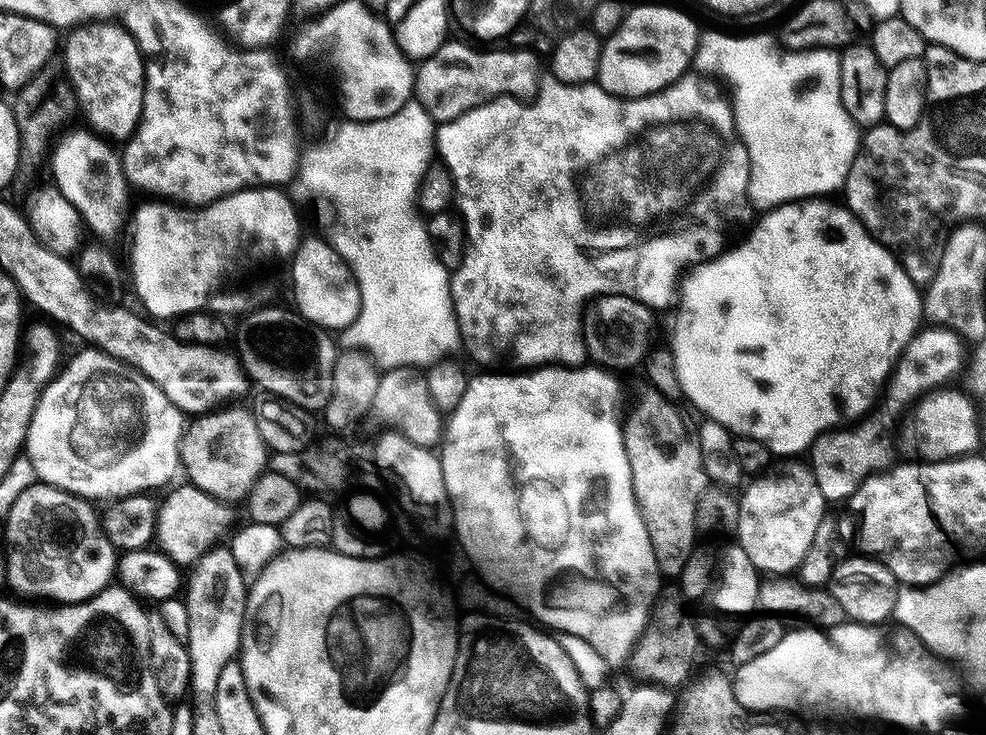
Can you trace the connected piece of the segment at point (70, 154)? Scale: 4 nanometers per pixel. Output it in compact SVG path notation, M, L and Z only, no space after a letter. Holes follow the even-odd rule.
M87 127L68 132L50 148L54 187L68 199L69 205L79 214L85 225L97 232L97 237L108 238L123 229L129 211L130 185L124 176L124 165L119 151L116 152L105 137ZM112 147L112 148L111 148ZM56 179L56 180L55 180ZM77 208L77 209L76 209Z

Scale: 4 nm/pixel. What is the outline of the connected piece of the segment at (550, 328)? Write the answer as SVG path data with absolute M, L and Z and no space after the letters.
M692 75L681 76L661 92L635 98L612 96L596 82L564 84L561 80L548 78L541 83L540 91L531 102L514 96L500 96L458 118L443 121L435 129L434 148L439 159L440 156L444 159L443 167L452 177L454 204L460 207L458 216L466 237L462 262L450 276L452 313L460 327L463 351L468 351L478 363L509 364L512 370L583 365L586 345L582 329L589 302L601 296L629 296L653 310L675 305L685 273L693 266L720 255L729 247L731 236L739 237L753 223L754 205L748 198L750 158L736 128L732 105L725 93L724 96L720 93L719 86L711 84L716 82Z

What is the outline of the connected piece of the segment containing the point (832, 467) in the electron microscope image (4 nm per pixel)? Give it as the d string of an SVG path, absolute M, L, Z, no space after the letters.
M924 326L906 345L904 354L893 369L887 385L876 405L867 416L851 426L841 426L831 432L823 432L810 449L812 468L810 475L818 482L825 501L847 501L860 489L861 484L877 472L887 472L897 463L896 423L921 398L943 389L960 371L965 371L965 341L950 328Z

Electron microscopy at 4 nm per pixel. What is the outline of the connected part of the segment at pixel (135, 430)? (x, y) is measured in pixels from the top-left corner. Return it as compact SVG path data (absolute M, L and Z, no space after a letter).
M95 346L85 349L57 371L36 403L23 446L36 471L35 479L93 502L115 502L121 496L139 496L151 493L151 488L171 485L177 479L176 472L178 476L181 471L180 440L186 427L185 413L139 369L107 356Z

